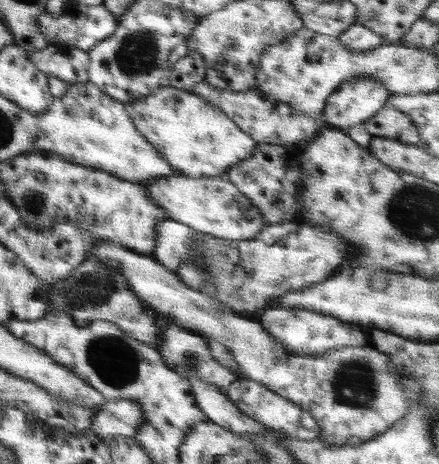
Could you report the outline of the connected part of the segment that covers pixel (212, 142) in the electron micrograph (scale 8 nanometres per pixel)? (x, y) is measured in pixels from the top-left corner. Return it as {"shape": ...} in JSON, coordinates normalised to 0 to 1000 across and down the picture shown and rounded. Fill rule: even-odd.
{"shape":[[[387,183],[362,190],[339,207],[294,218],[285,237],[314,284],[371,332],[380,353],[405,375],[442,384],[501,381],[585,323],[588,308],[579,297],[542,276],[492,228]]]}

